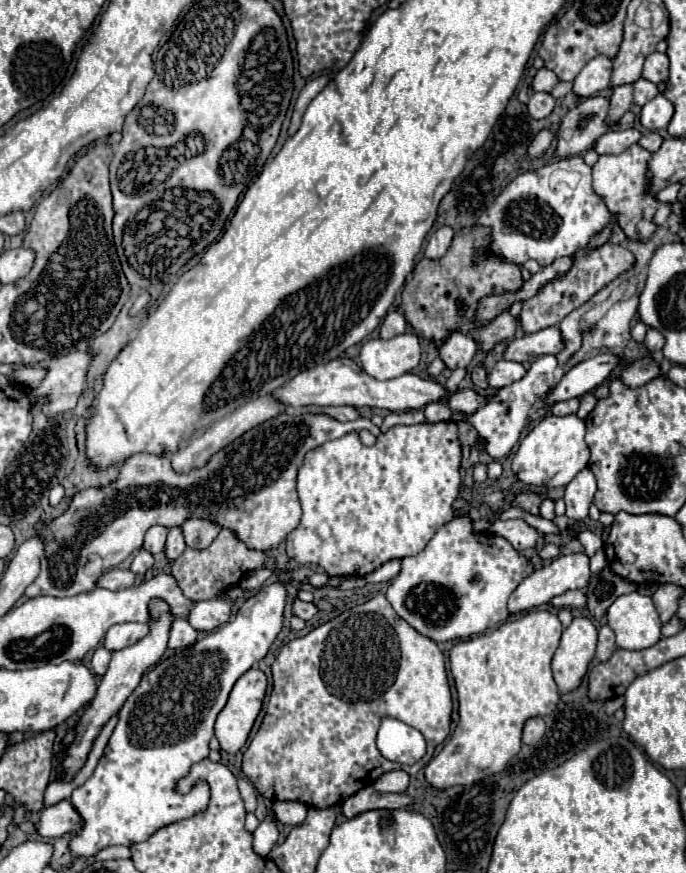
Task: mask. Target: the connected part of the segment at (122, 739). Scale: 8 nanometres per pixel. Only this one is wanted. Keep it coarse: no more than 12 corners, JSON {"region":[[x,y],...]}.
{"region":[[285,586],[143,674],[91,778],[73,856],[207,810],[175,792]]}

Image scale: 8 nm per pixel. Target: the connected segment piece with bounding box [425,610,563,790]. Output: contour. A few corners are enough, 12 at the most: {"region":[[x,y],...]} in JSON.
{"region":[[555,612],[453,644],[459,724],[425,767],[475,784],[551,714]]}

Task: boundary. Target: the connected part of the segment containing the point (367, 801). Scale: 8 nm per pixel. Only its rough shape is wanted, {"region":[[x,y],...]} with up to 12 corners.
{"region":[[365,786],[341,804],[345,818],[371,808],[405,808],[405,794],[379,794]]}

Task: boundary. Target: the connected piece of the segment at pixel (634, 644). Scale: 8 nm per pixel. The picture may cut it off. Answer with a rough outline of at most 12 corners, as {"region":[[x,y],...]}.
{"region":[[637,590],[607,610],[617,648],[643,650],[661,638],[651,596]]}

